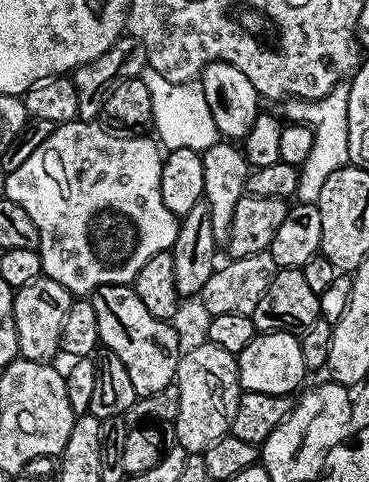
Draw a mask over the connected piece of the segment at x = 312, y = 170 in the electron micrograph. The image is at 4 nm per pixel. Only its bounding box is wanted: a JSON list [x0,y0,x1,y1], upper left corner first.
[283,83,348,203]

